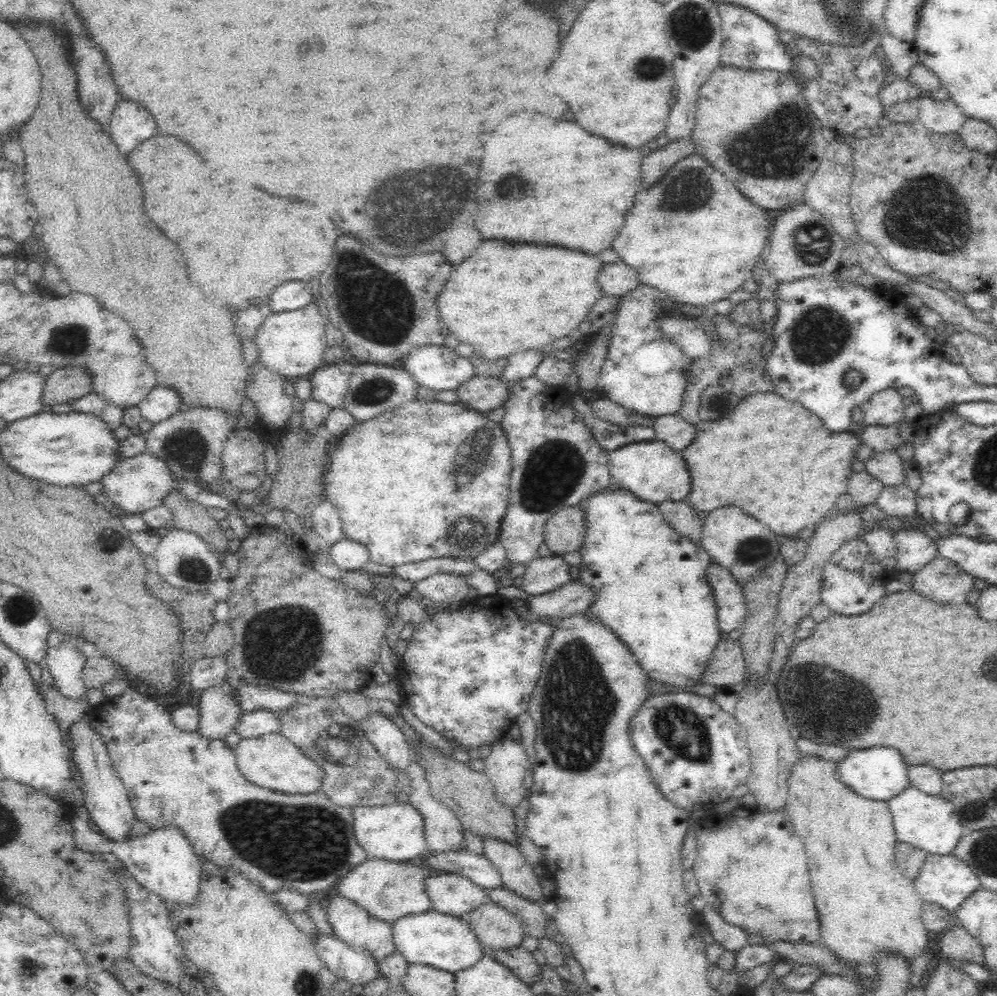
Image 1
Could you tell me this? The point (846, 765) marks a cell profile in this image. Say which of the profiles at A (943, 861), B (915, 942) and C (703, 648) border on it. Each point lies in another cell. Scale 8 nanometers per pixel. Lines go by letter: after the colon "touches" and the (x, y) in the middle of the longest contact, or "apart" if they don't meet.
A: apart
B: touches (853, 790)
C: apart

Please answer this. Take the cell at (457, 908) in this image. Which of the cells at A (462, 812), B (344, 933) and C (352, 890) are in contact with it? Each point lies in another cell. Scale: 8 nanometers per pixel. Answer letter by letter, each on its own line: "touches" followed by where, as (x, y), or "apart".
A: apart
B: apart
C: touches (425, 890)

